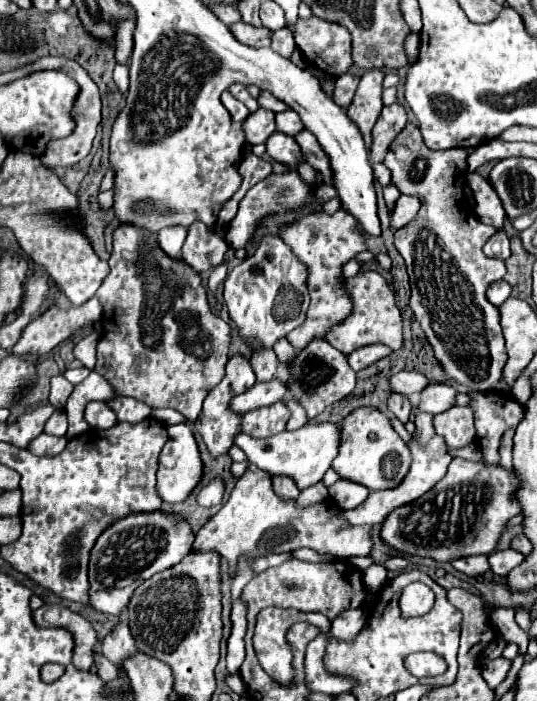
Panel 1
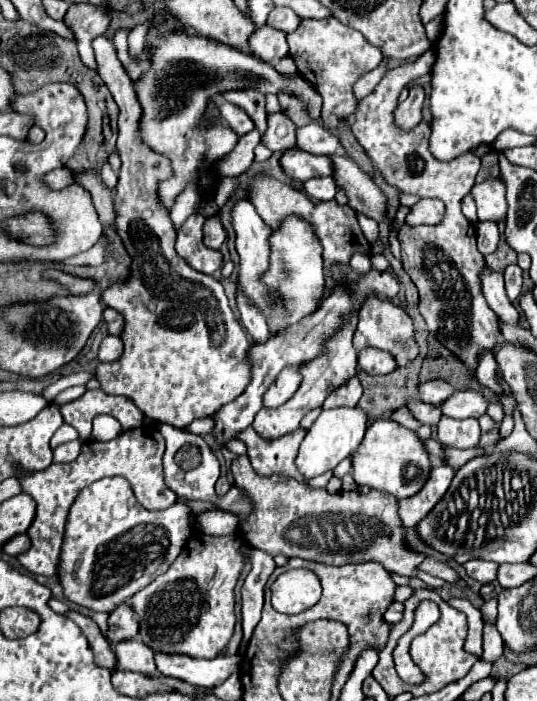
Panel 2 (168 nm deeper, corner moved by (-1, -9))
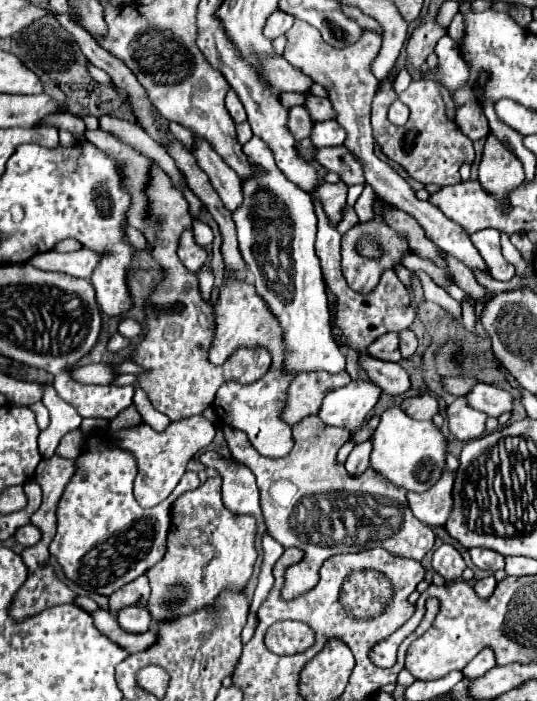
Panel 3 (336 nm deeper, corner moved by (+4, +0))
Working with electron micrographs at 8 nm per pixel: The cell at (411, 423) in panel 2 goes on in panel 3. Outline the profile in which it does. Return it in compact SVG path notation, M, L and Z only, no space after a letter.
M411 396L401 402L401 408L415 420L431 420L439 412L439 400L435 396Z

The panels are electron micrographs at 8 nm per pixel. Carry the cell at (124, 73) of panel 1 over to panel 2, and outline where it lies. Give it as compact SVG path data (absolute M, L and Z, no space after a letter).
M144 23L144 25L138 25L130 35L128 35L128 51L130 51L130 57L134 59L134 61L138 61L138 53L142 53L144 51L144 45L146 45L146 29L148 29L150 25L148 23Z

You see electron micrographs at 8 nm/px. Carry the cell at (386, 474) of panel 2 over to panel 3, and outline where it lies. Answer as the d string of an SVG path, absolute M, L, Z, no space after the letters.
M389 408L381 414L381 422L371 438L373 454L371 466L395 486L403 486L411 492L429 490L445 470L447 438L431 420L413 420L401 408Z

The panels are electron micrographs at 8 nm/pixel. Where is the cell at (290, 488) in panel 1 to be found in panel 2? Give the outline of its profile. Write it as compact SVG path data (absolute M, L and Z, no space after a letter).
M248 427L246 431L238 435L238 439L246 443L250 463L254 471L258 471L258 475L262 477L284 475L284 477L292 477L304 483L304 477L298 473L294 465L294 457L298 453L298 447L304 435L306 435L306 429L296 429L290 435L266 441L260 435L256 435L252 427Z

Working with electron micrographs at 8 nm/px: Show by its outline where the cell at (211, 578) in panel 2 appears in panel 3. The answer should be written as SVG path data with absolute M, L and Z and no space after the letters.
M221 476L207 478L197 490L185 492L177 502L173 502L171 512L171 528L167 534L167 552L153 570L149 570L151 582L151 598L147 608L155 622L177 618L181 614L191 614L199 608L211 606L221 590L225 588L243 588L253 574L253 566L257 560L257 520L249 514L233 514L221 502Z

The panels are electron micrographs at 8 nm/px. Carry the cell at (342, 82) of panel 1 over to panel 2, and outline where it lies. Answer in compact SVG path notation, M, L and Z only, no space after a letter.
M382 61L374 71L362 75L362 79L358 79L358 83L354 85L354 95L358 95L358 99L364 99L368 93L374 91L374 87L380 83L382 75L386 73L386 65L388 61Z

